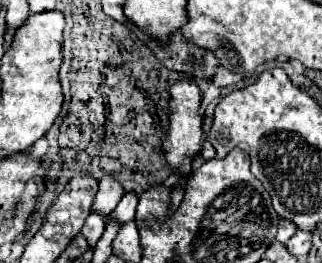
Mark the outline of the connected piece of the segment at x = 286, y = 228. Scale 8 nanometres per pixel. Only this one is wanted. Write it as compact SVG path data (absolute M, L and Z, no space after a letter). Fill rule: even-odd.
M280 220L276 240L278 240L280 244L286 244L286 242L292 238L292 234L294 234L294 232L296 232L296 226L294 226L294 224L288 224L288 220Z

